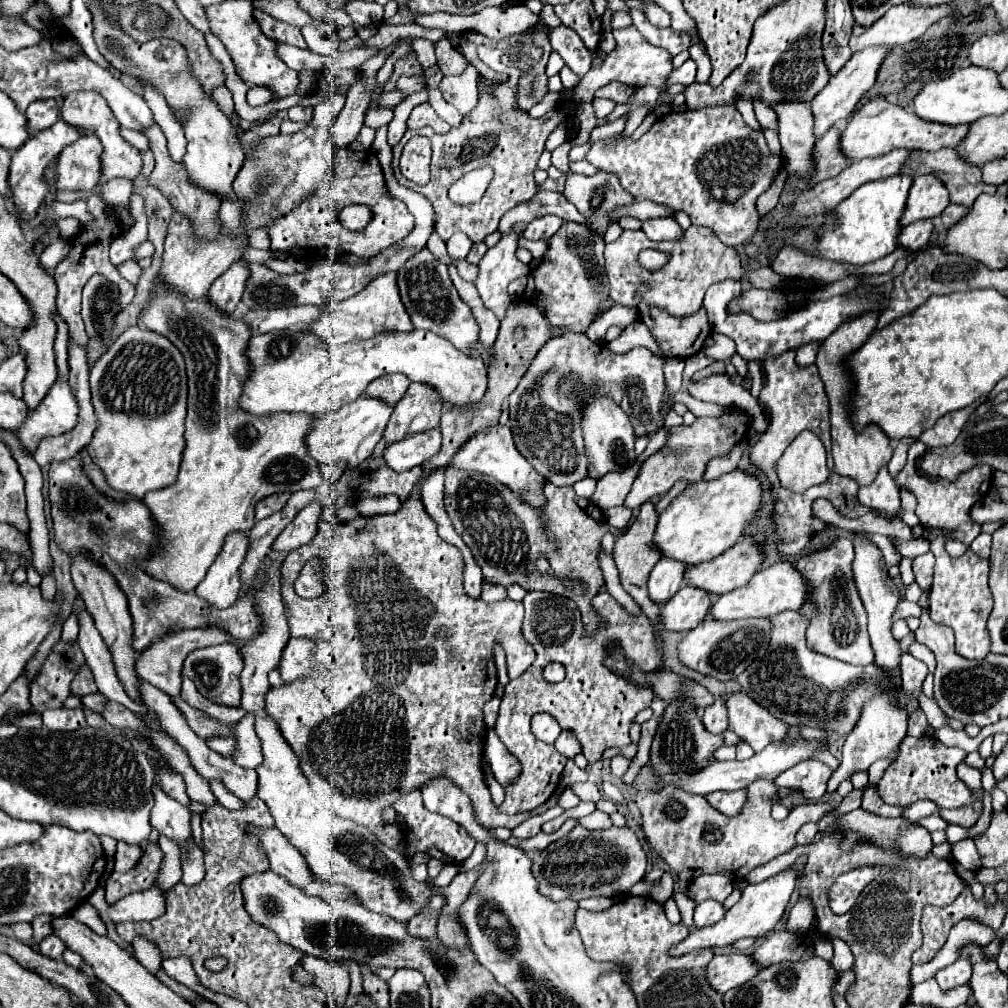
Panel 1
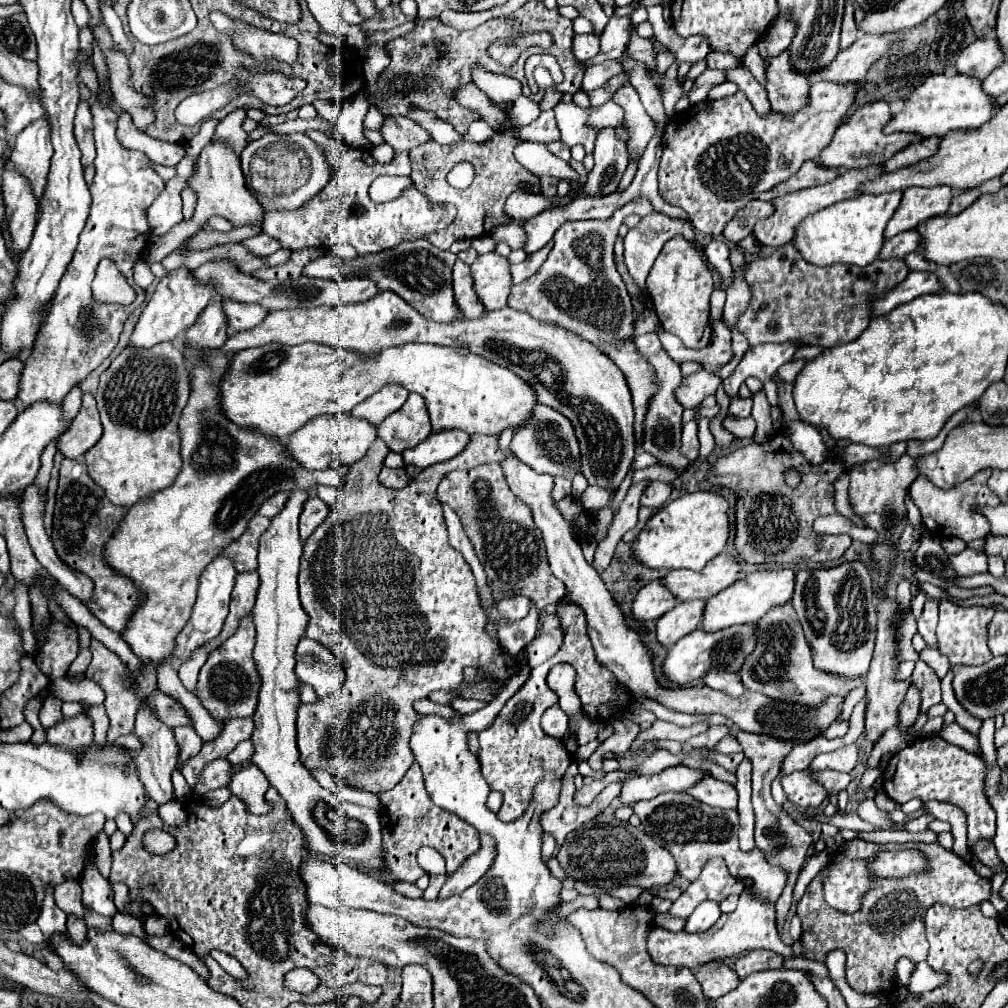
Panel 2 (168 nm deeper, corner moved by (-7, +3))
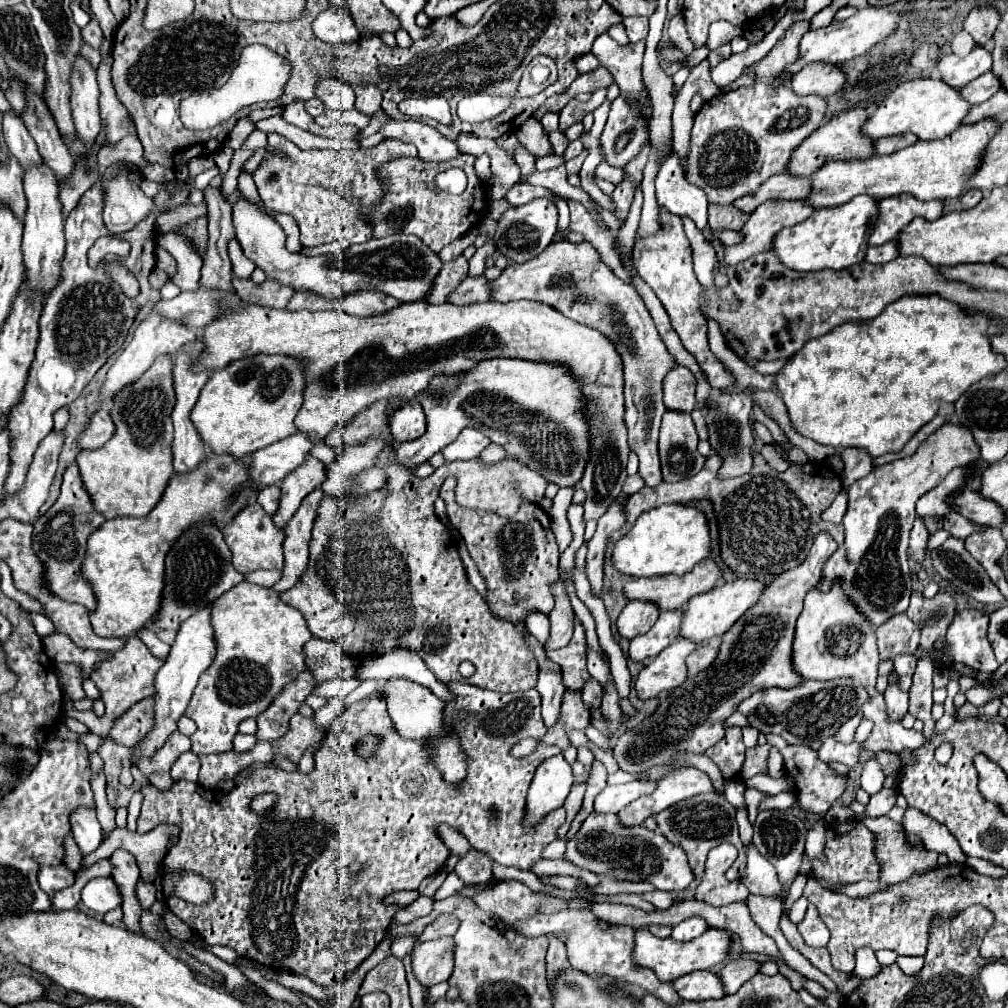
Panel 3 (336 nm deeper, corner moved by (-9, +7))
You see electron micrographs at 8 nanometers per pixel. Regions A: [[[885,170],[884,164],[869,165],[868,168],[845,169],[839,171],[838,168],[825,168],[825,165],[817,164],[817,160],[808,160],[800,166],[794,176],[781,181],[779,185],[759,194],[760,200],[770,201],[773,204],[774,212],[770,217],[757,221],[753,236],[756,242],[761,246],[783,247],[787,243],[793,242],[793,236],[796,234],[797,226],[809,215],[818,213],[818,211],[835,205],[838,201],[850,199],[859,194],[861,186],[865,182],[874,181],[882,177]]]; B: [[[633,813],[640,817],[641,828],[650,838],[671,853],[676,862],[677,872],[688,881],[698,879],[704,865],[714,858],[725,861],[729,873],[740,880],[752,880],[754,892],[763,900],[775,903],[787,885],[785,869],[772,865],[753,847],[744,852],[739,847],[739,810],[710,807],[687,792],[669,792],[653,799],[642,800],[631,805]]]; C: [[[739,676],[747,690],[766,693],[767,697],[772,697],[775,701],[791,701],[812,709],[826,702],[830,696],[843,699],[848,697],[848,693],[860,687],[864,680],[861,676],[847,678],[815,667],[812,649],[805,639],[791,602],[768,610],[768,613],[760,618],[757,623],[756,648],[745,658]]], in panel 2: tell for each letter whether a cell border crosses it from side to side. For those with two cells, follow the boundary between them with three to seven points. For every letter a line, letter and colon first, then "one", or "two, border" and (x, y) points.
A: two, border (840, 171), (833, 179), (822, 184), (816, 184), (776, 196), (772, 201)
B: one
C: one

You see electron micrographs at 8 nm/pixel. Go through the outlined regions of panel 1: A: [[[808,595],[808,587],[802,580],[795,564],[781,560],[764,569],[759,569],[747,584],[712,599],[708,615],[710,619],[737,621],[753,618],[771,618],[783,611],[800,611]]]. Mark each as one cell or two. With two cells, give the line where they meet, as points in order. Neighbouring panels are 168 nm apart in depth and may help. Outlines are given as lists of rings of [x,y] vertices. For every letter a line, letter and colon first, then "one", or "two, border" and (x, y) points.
A: one

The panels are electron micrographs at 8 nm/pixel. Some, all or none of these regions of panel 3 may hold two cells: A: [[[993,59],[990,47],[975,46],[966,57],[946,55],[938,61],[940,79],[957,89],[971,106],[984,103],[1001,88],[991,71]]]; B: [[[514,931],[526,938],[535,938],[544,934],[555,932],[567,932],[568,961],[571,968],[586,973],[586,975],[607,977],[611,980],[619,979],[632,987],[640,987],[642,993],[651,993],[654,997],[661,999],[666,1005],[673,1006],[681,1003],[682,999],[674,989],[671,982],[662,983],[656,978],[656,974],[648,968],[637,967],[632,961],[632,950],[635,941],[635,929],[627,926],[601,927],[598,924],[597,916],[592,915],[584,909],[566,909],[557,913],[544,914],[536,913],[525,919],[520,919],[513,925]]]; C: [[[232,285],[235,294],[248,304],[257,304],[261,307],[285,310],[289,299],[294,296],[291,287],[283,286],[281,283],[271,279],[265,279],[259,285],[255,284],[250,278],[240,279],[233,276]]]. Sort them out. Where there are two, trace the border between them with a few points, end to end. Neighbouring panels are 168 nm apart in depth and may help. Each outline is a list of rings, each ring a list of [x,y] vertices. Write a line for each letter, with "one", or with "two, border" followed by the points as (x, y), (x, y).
A: two, border (990, 70), (974, 78), (959, 92)
B: one
C: one

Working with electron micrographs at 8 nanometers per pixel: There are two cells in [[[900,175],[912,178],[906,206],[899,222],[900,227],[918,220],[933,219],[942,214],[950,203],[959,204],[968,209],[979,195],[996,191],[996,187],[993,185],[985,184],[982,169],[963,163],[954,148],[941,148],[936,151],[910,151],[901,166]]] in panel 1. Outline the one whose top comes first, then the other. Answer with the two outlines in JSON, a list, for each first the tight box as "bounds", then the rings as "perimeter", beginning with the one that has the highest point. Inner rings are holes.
[{"bounds":[900,148,996,209],"perimeter":[[[941,148],[936,151],[910,151],[901,166],[900,175],[916,178],[923,175],[935,175],[938,180],[945,184],[946,191],[950,196],[950,203],[959,204],[967,209],[972,206],[976,198],[983,193],[995,193],[996,187],[985,184],[982,177],[982,169],[970,167],[970,164],[963,163],[957,156],[954,148]]]},{"bounds":[900,175,950,227],"perimeter":[[[935,175],[912,178],[906,206],[900,219],[900,227],[918,220],[933,219],[943,213],[950,204],[950,196],[945,184]]]}]

